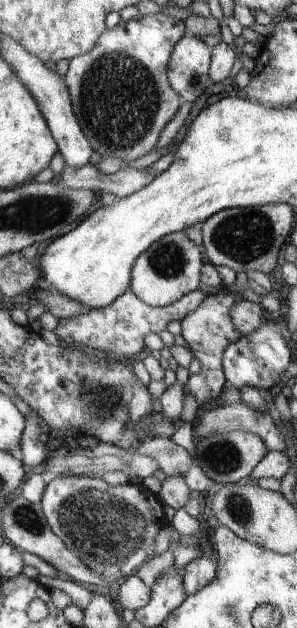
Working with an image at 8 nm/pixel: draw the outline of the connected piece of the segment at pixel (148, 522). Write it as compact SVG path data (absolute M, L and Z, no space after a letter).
M59 475L46 485L40 504L45 517L49 519L50 528L82 558L87 569L97 575L127 575L135 567L145 564L155 553L155 537L165 525L165 513L161 503L153 492L147 491L143 483L134 484L130 481L126 485L111 486L103 478Z

